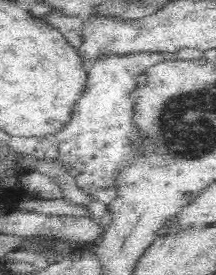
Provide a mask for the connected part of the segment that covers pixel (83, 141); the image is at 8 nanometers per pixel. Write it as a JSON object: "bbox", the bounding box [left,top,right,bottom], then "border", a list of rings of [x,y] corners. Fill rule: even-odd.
{"bbox":[53,52,163,194],"border":[[[103,52],[87,63],[86,93],[76,102],[72,121],[53,137],[59,145],[58,163],[76,178],[78,187],[86,194],[111,187],[118,167],[134,157],[136,136],[130,129],[130,109],[133,105],[130,91],[138,85],[135,78],[160,61],[163,61],[160,52]]]}

